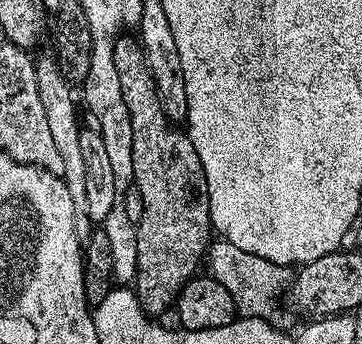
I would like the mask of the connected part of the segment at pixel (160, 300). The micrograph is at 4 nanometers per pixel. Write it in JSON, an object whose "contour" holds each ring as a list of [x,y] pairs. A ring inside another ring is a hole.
{"contour":[[[120,35],[116,42],[113,62],[121,78],[121,94],[125,94],[125,106],[129,106],[129,118],[133,126],[133,138],[129,141],[131,172],[135,175],[133,187],[141,194],[143,203],[141,222],[135,226],[137,266],[133,291],[139,300],[139,305],[147,311],[148,316],[159,318],[162,317],[162,312],[167,312],[170,308],[172,311],[183,285],[200,271],[201,261],[206,257],[207,249],[212,243],[209,186],[205,182],[205,170],[201,166],[201,158],[197,158],[197,150],[193,150],[193,142],[186,131],[179,129],[178,132],[175,129],[178,127],[167,117],[161,106],[159,87],[155,85],[155,80],[149,74],[142,43],[134,35],[131,35],[132,37],[127,35]]]}

